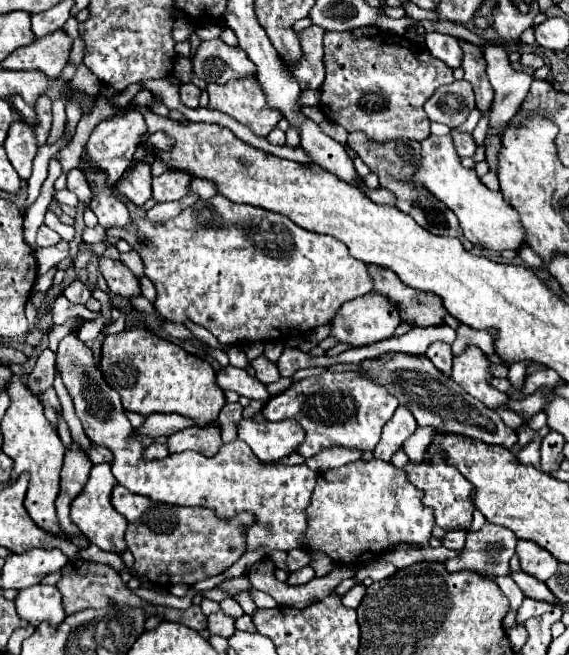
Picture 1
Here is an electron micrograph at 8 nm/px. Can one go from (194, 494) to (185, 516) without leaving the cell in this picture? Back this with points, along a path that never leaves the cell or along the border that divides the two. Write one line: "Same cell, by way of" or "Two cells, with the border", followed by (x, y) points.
Two cells, with the border (150, 498), (155, 502), (169, 503), (170, 505), (182, 507), (205, 507), (212, 510), (217, 518), (227, 520)

